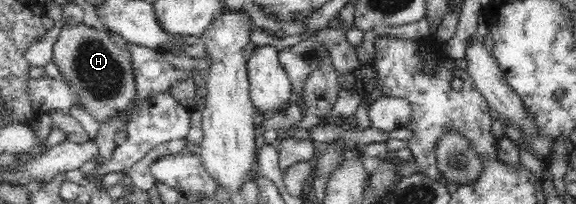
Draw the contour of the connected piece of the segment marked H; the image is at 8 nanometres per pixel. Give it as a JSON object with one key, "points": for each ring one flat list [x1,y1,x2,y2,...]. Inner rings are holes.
{"points":[[84,23,78,26,65,24,53,44,52,60,75,93,78,103,99,125,115,114,122,114,132,104,136,83,131,52,127,48,118,48,109,38,107,30,96,30]]}

